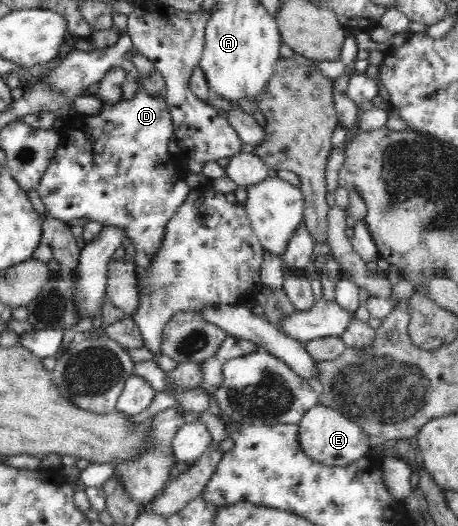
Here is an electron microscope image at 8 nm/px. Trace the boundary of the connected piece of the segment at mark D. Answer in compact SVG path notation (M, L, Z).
M139 88L137 94L135 94L133 98L129 98L129 100L123 99L115 104L104 104L101 114L97 114L97 116L79 114L77 117L67 116L61 118L63 122L59 130L60 143L57 145L54 157L49 163L49 166L45 169L41 180L37 183L36 191L41 197L42 202L46 205L46 210L49 211L53 217L57 217L57 220L69 223L74 218L87 218L87 220L94 220L102 224L102 227L116 226L117 228L122 228L122 230L124 230L124 236L129 238L136 248L134 256L136 280L145 280L147 274L149 274L149 269L147 268L149 268L149 264L153 262L157 250L161 248L161 242L163 242L163 236L165 236L165 226L169 224L169 220L173 218L173 215L177 212L177 208L187 200L190 191L193 189L187 185L185 181L186 175L181 171L180 167L172 166L169 168L171 153L167 148L169 148L169 138L174 135L174 125L164 96L151 96L148 92Z

